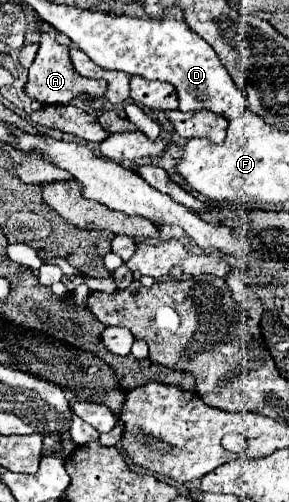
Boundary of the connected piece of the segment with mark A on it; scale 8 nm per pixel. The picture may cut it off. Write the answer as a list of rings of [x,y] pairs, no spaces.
[[[42,32],[40,50],[36,54],[36,60],[32,62],[32,66],[28,70],[28,82],[26,82],[26,88],[24,88],[24,92],[30,98],[34,98],[42,104],[64,104],[64,102],[70,102],[72,98],[76,98],[80,92],[86,92],[92,98],[100,98],[100,96],[104,96],[106,86],[108,86],[106,80],[92,80],[92,78],[80,76],[72,68],[72,62],[68,58],[68,48],[58,44],[54,36]]]

